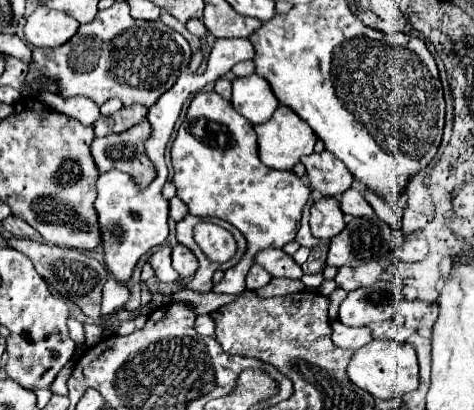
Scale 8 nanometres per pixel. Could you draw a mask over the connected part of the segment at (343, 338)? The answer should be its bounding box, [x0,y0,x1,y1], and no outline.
[332,321,372,351]

